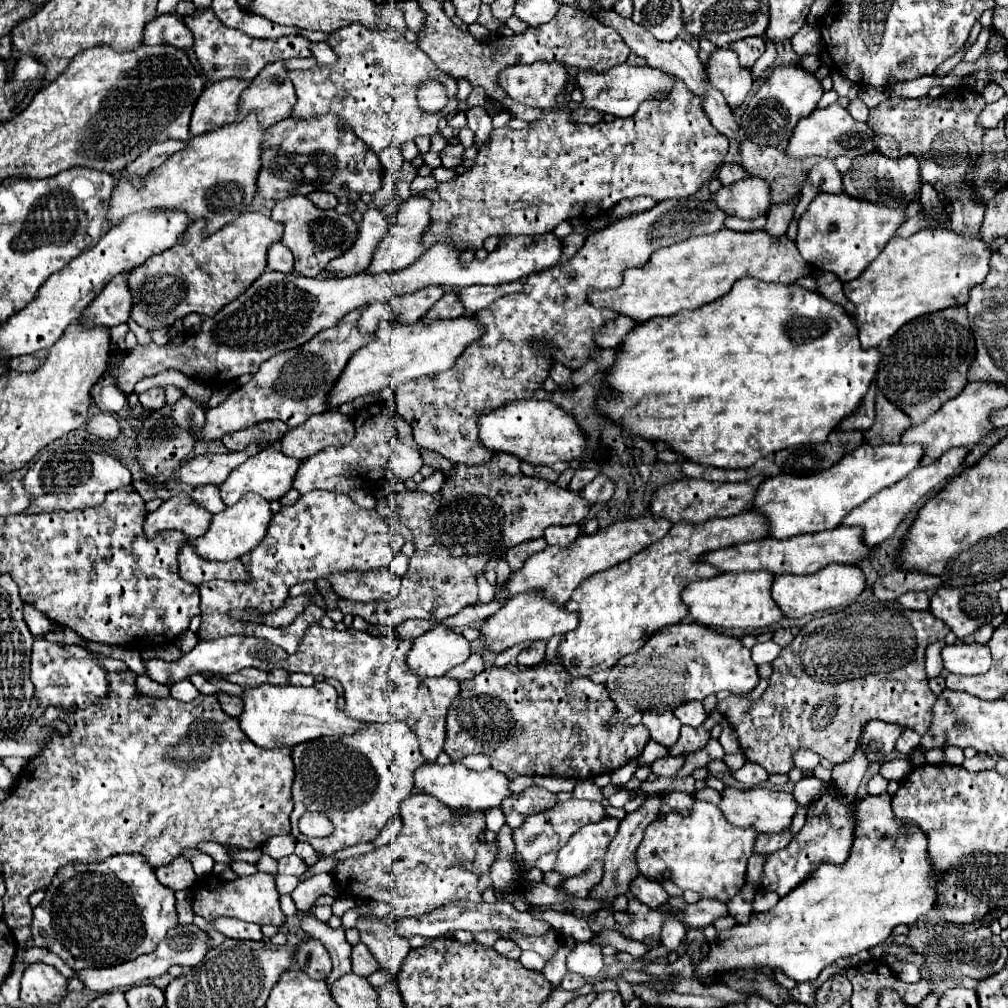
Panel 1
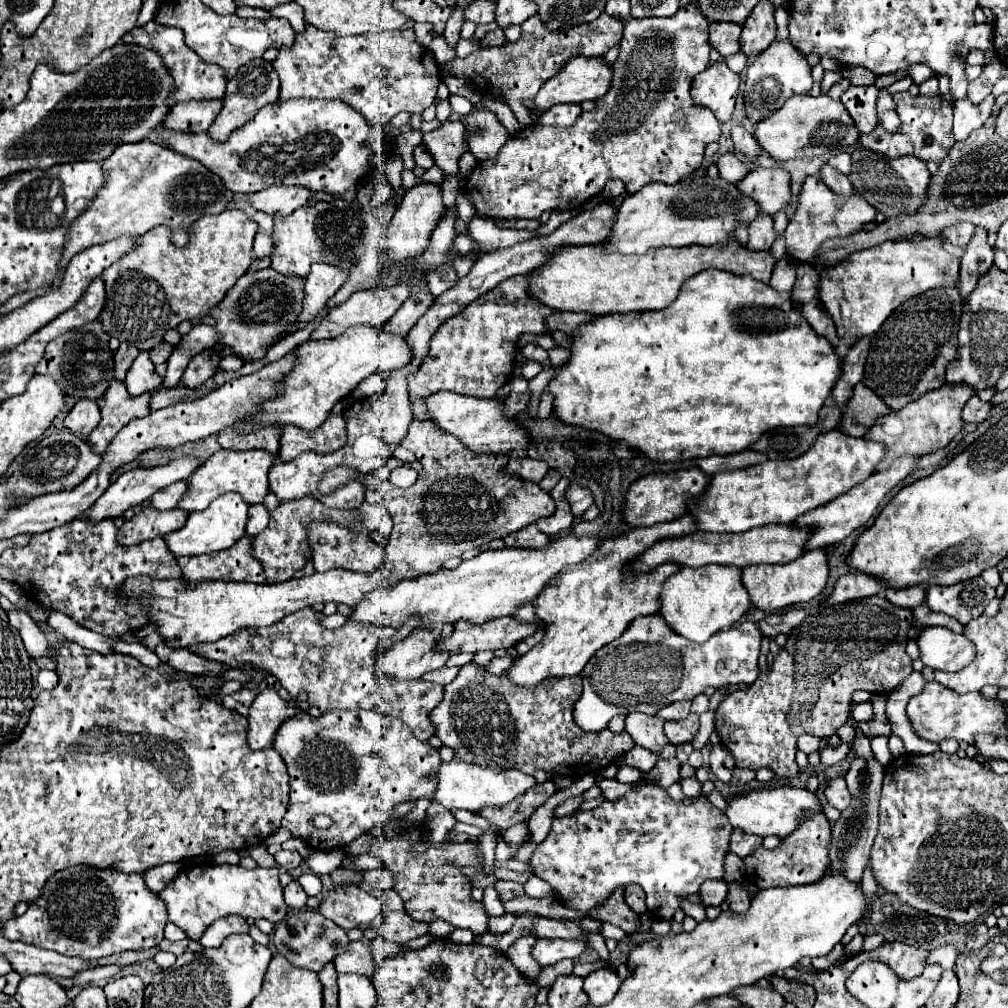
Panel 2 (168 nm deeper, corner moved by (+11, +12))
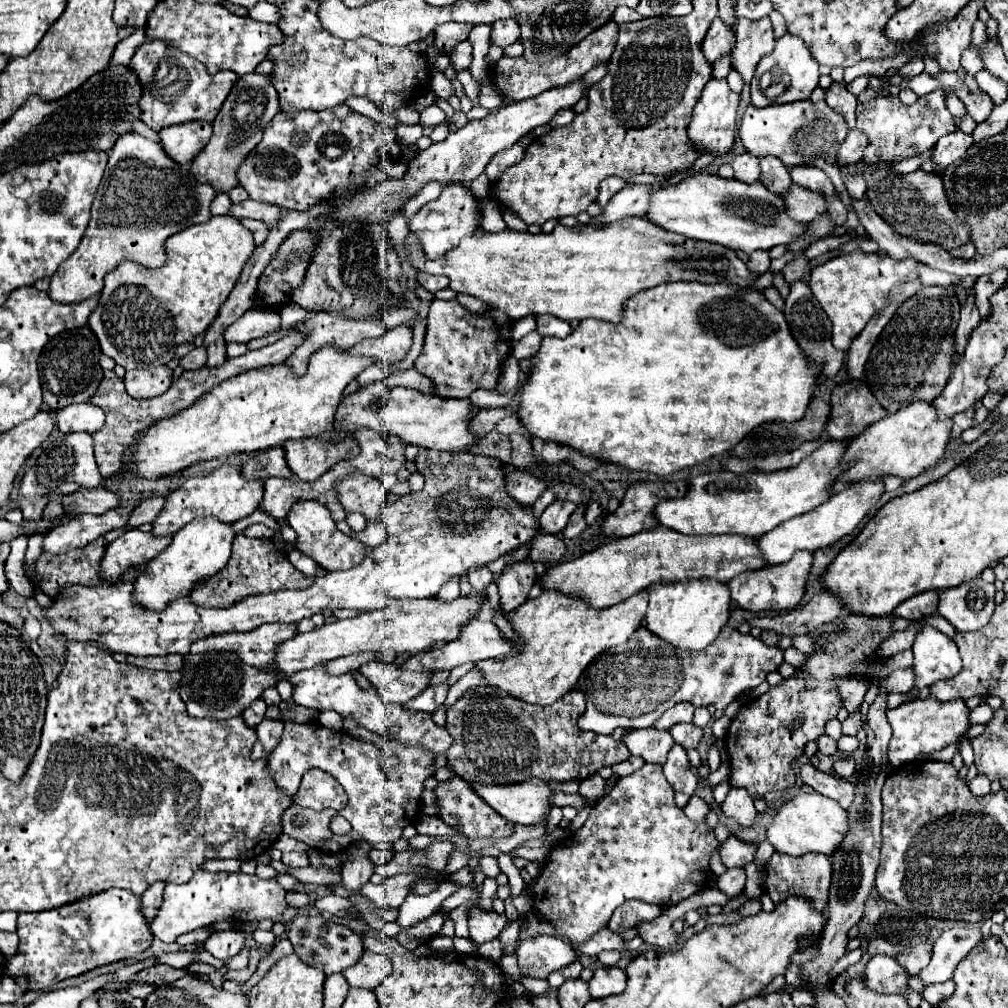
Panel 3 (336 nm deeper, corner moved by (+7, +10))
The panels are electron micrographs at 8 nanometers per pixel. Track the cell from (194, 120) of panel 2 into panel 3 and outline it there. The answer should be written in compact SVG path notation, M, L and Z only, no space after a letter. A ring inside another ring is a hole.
M187 122L179 126L169 126L159 132L161 148L177 160L177 164L189 164L209 142L211 124L207 122Z

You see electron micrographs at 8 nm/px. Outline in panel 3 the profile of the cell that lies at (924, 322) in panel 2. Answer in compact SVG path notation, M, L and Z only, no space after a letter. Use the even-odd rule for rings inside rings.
M923 286L893 314L875 342L863 374L865 384L889 414L915 400L931 402L943 392L951 374L953 328L957 328L959 310L959 300L951 288Z

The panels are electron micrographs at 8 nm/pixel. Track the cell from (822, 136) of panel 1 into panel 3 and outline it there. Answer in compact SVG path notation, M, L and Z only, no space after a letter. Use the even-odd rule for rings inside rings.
M791 102L791 104L773 104L767 108L747 106L743 120L739 124L739 140L743 150L753 156L775 156L787 168L797 164L811 164L813 160L831 162L837 156L839 146L847 136L847 124L841 114L831 110L825 102Z

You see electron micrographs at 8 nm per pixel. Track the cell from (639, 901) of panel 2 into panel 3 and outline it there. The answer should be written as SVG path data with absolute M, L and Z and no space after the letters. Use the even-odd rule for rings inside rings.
M629 900L609 920L609 928L613 932L623 932L627 928L635 928L641 922L651 922L661 914L661 908L645 904L641 900Z

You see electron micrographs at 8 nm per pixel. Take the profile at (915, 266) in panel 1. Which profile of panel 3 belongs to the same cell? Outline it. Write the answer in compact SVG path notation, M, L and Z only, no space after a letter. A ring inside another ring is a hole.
M855 250L851 254L841 254L813 268L813 272L807 278L807 284L813 296L819 300L823 312L831 320L833 346L837 350L843 352L849 350L853 338L865 328L869 318L889 304L887 294L893 286L917 280L917 264L919 262L913 260L903 260L903 262L893 260L885 252L865 254Z

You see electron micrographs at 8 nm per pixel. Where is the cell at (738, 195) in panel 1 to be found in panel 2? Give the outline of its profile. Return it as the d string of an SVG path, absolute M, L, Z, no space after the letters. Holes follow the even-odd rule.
M755 168L741 182L737 182L737 190L749 198L753 198L763 214L773 216L791 200L791 178L781 168Z

